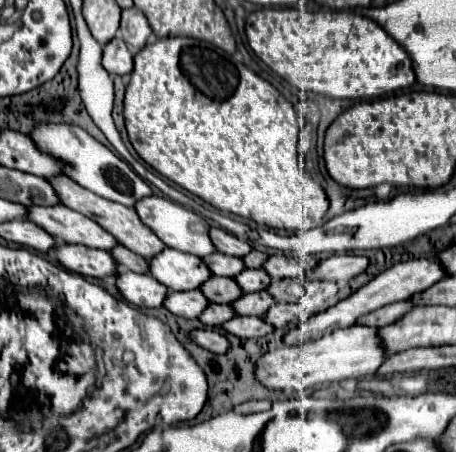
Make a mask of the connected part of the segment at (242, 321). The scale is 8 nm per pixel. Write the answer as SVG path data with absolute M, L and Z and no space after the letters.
M236 316L236 318L228 320L226 324L222 324L222 328L244 340L262 338L274 330L274 326L270 326L270 322L266 322L264 318L256 318L256 316Z

